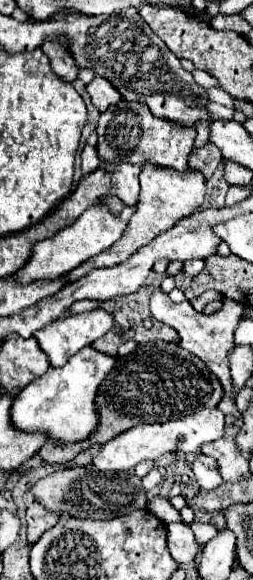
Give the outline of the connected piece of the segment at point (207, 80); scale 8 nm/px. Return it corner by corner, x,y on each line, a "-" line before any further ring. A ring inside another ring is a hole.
194,69
192,71
192,75
194,75
194,79
196,79
196,83
198,85
202,85
202,87
206,87
206,89
212,89
212,87
218,87
218,81
210,75
210,73
206,73
206,71
200,71
200,69

